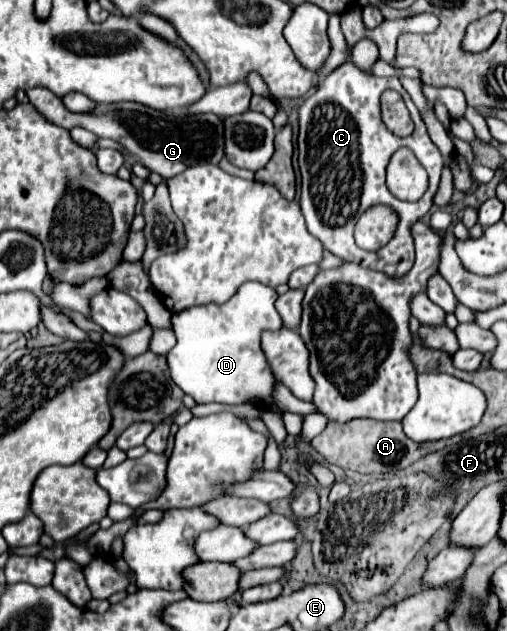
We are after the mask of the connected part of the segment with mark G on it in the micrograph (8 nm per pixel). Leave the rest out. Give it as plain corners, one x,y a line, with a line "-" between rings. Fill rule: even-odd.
29,88
27,98
37,108
37,112
41,112
41,116
45,116
55,126
61,126
65,130
81,126
101,138
121,142
129,150
129,154
133,154
151,172
161,174
165,180
197,164
219,164
221,158
225,156
225,144
223,144
225,118
211,112
171,116
137,102
117,102
117,104
97,102
91,112
69,112
63,106
61,98
57,98
47,88

